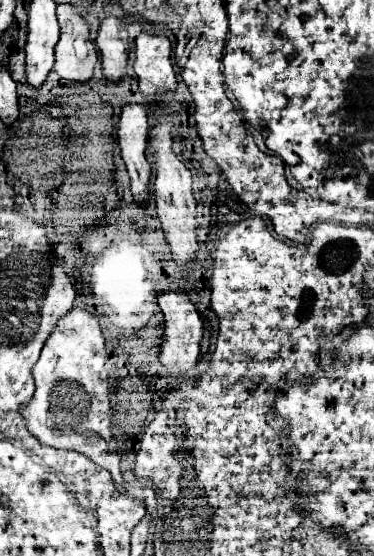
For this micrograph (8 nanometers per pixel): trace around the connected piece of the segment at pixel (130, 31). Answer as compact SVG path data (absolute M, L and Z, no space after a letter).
M107 17L101 21L97 47L101 51L101 67L107 81L119 83L125 77L127 57L139 33L141 27L135 21L119 21L115 17Z

